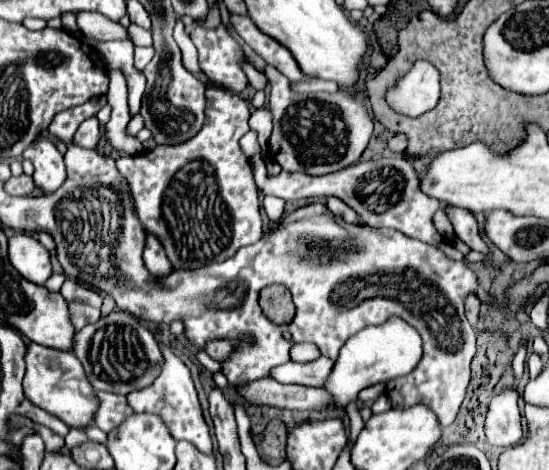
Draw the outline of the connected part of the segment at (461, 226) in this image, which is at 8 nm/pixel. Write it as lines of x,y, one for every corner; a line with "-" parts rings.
443,205
441,209
447,213
453,229
461,241
465,241
471,249
489,255
489,247
483,243
477,219
471,211
465,211
463,207
447,207
447,205

